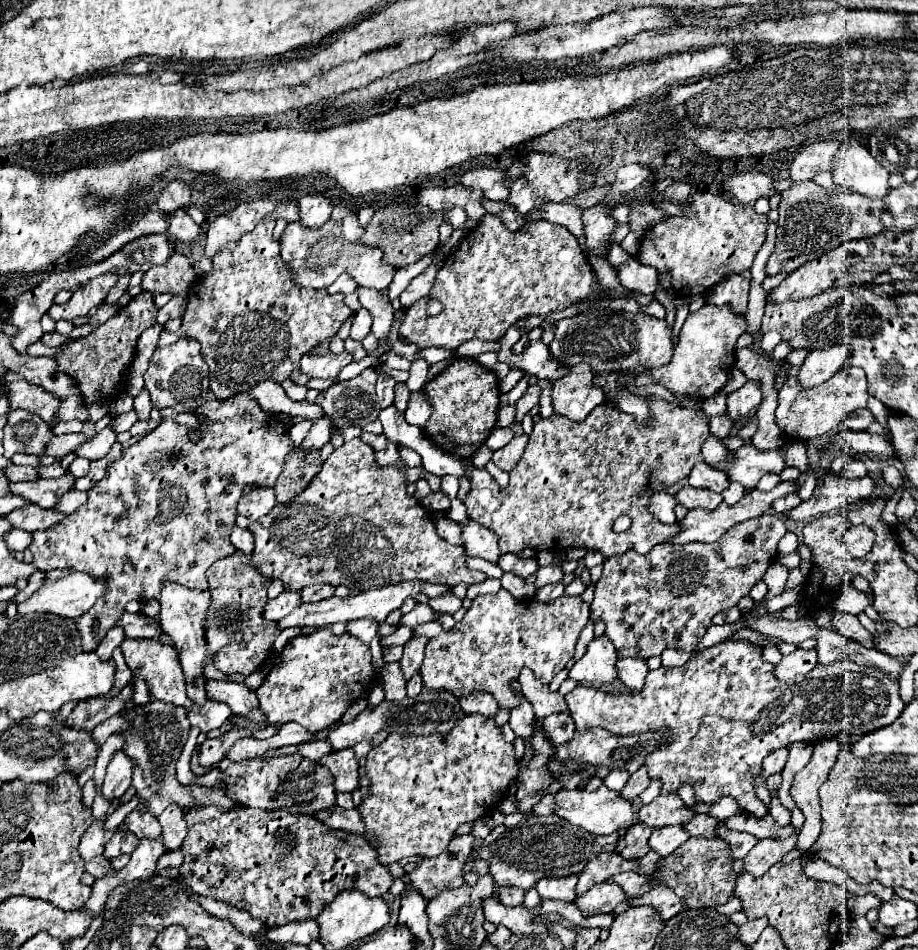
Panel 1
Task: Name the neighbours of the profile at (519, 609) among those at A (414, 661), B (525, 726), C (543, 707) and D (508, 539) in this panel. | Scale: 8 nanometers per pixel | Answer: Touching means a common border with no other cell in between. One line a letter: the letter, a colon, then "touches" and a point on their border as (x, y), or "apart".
A: touches (423, 655)
B: touches (517, 704)
C: touches (533, 673)
D: apart

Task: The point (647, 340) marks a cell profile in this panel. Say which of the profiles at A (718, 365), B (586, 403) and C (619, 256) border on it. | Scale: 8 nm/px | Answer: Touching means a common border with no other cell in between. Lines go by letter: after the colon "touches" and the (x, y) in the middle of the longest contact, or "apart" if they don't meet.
A: touches (666, 363)
B: touches (584, 364)
C: apart

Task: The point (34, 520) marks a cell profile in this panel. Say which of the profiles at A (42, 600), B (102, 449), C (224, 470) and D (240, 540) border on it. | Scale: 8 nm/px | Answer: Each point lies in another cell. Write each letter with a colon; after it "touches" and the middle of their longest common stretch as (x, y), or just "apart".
A: apart
B: apart
C: touches (49, 527)
D: apart

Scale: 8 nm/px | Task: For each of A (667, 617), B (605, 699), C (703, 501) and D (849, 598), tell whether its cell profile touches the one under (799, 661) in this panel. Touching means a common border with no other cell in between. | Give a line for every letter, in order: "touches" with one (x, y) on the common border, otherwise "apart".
A: apart
B: touches (793, 678)
C: apart
D: apart

